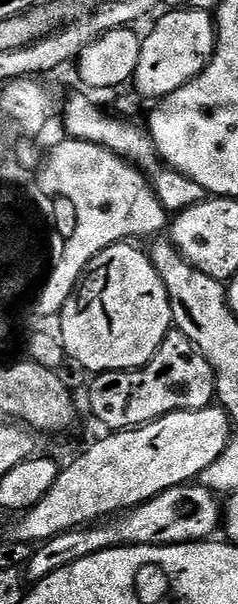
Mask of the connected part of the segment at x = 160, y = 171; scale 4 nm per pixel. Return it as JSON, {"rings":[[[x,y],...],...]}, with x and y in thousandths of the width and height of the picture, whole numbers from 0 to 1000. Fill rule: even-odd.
{"rings":[[[328,152],[315,159],[282,162],[277,180],[265,177],[252,185],[252,199],[261,192],[265,202],[277,204],[273,224],[282,227],[462,245],[592,278],[693,349],[744,354],[761,348],[824,339],[824,336],[861,329],[866,320],[836,305],[807,301],[803,296],[761,290],[731,280],[693,275],[681,262],[664,257],[664,250],[651,247],[647,230],[634,228],[618,217],[597,214],[592,219],[563,205],[513,205],[508,197],[517,194],[496,189],[483,190],[441,185],[387,161]]]}

